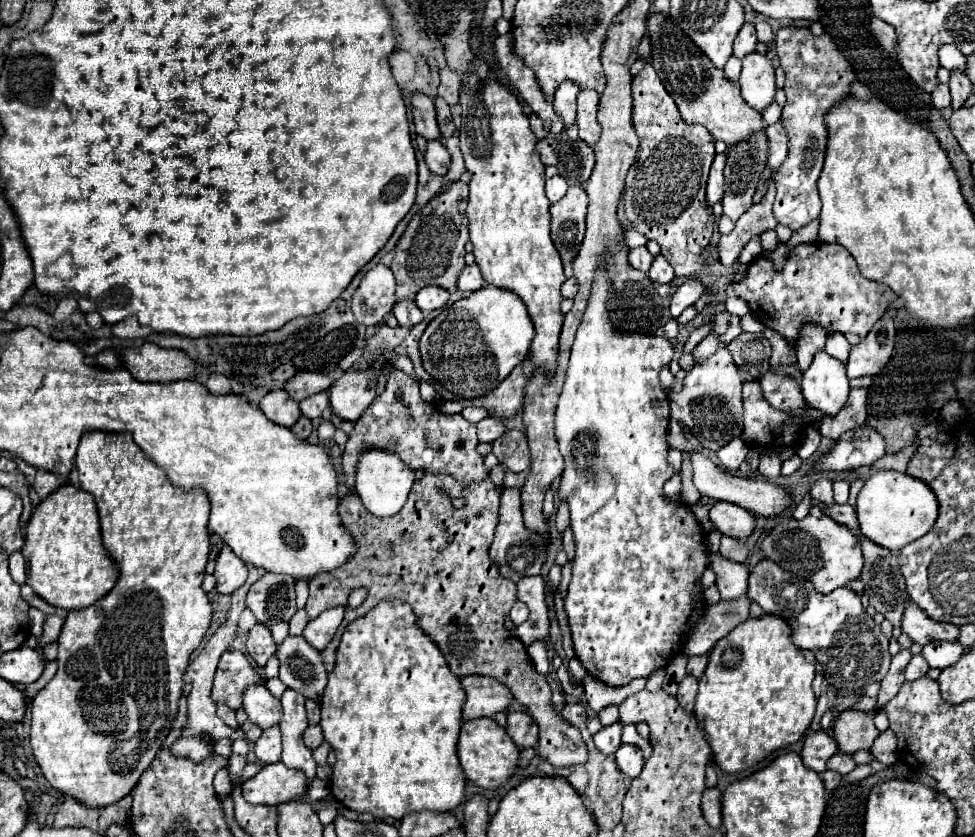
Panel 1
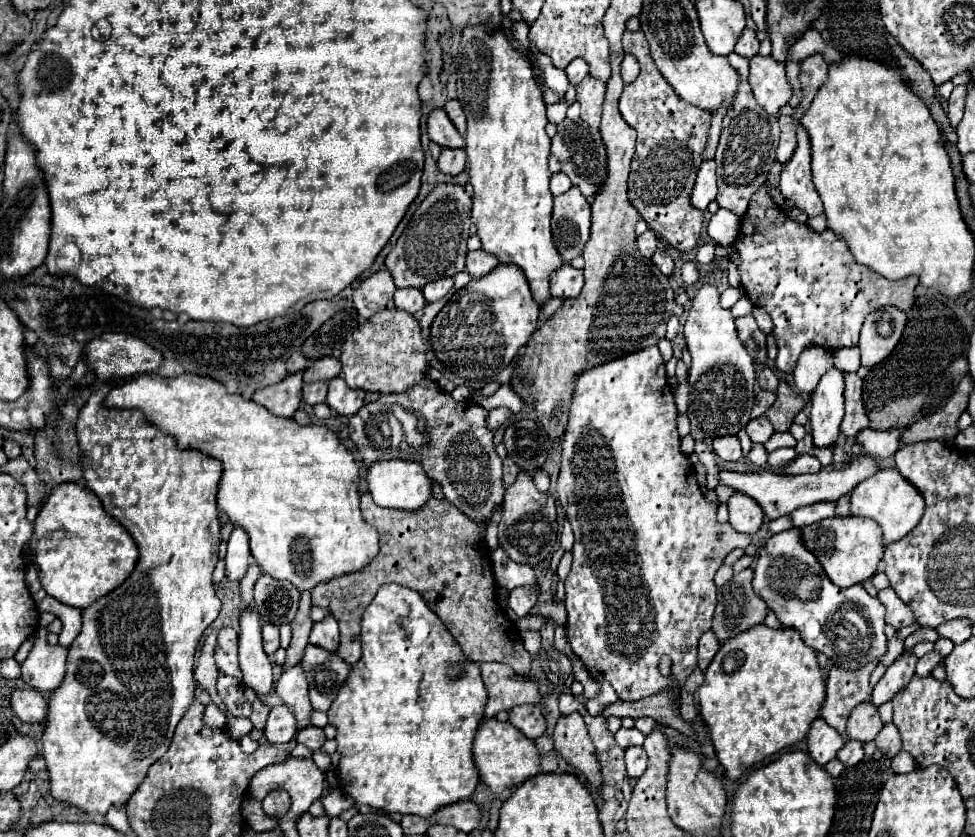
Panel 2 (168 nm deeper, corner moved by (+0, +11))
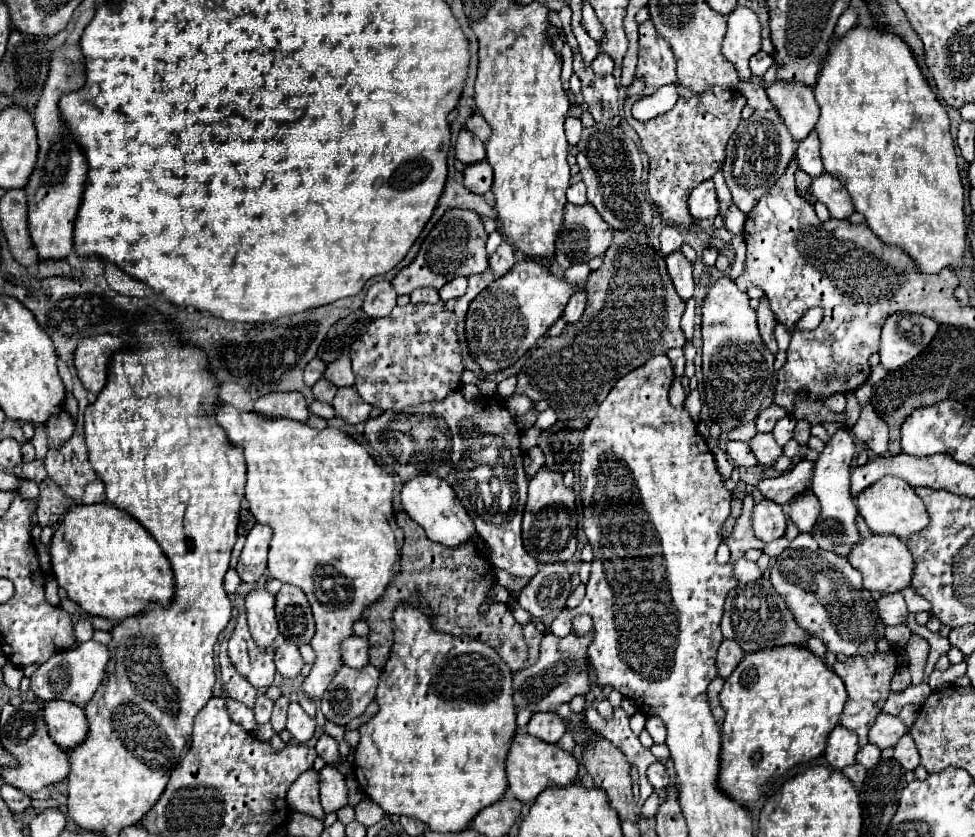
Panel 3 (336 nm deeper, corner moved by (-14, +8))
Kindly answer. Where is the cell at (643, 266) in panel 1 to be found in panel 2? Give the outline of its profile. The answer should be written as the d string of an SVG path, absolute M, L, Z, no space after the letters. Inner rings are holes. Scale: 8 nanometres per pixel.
M648 229L646 233L642 233L642 235L636 239L636 243L638 243L638 249L640 249L640 253L642 253L644 257L652 257L654 251L658 249L658 235Z

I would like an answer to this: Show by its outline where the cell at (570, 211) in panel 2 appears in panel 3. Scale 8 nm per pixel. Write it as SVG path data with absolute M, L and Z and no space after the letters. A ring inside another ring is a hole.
M588 202L582 206L576 204L566 204L566 214L564 214L564 226L560 230L560 236L556 240L556 262L562 268L570 268L572 264L582 264L588 262L594 256L602 256L606 248L610 246L612 240L612 230L610 226L598 216L596 208Z

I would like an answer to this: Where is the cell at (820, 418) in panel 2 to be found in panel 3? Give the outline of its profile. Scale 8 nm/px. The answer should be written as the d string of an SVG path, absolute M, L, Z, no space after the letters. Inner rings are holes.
M840 424L836 434L826 442L820 458L816 460L816 470L814 470L814 484L812 492L822 504L820 518L816 522L816 528L812 528L812 536L818 540L818 544L826 550L836 552L838 556L846 556L850 552L850 544L856 544L860 540L858 530L856 530L856 514L858 508L852 502L850 496L850 462L854 458L854 440L850 436L850 428L846 424Z

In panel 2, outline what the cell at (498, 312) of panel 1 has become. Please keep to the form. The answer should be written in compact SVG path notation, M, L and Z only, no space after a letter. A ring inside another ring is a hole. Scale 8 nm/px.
M498 265L492 273L458 289L434 319L430 343L436 357L458 377L480 381L502 371L538 327L542 305L534 301L518 265Z

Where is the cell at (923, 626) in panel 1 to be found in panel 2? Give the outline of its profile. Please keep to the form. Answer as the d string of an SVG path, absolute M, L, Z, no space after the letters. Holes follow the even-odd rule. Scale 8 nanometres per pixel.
M892 587L878 591L878 599L886 607L886 623L892 625L894 629L914 623L912 609L908 609L908 605L904 605L904 601L900 601L900 597L896 595L896 591Z

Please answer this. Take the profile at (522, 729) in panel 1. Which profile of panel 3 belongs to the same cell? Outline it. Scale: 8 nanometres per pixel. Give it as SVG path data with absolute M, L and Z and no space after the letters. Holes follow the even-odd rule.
M536 712L528 722L528 732L544 742L558 742L566 732L564 720L554 712Z

